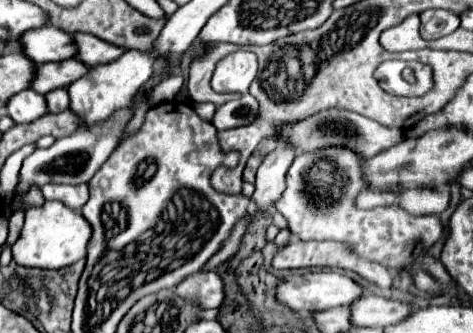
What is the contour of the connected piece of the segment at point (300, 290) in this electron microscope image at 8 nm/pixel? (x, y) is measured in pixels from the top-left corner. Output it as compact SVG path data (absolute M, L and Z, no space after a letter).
M313 271L305 275L293 275L279 283L277 287L277 299L285 305L289 305L293 311L309 315L309 313L323 313L325 309L353 305L361 295L365 293L365 287L353 281L351 277L333 273L333 271Z

